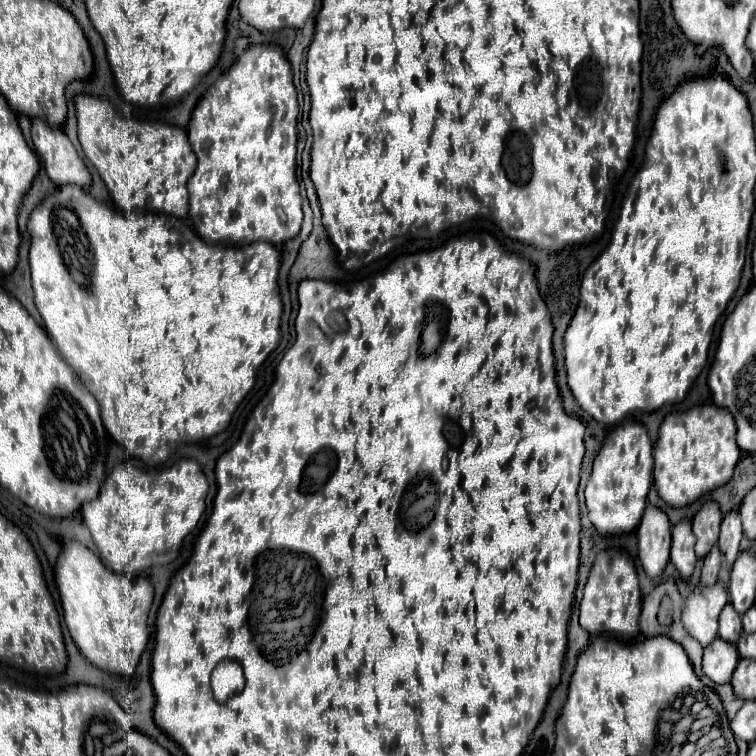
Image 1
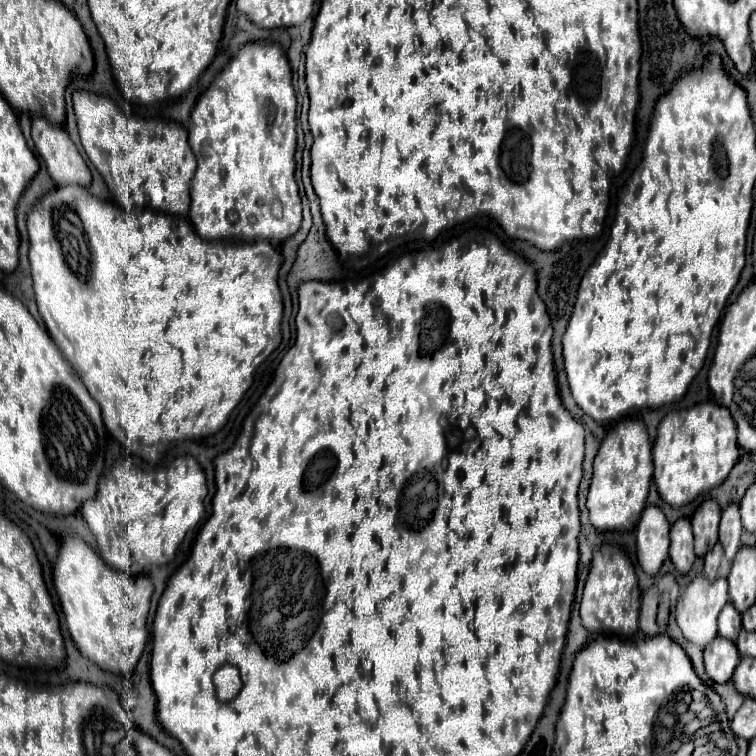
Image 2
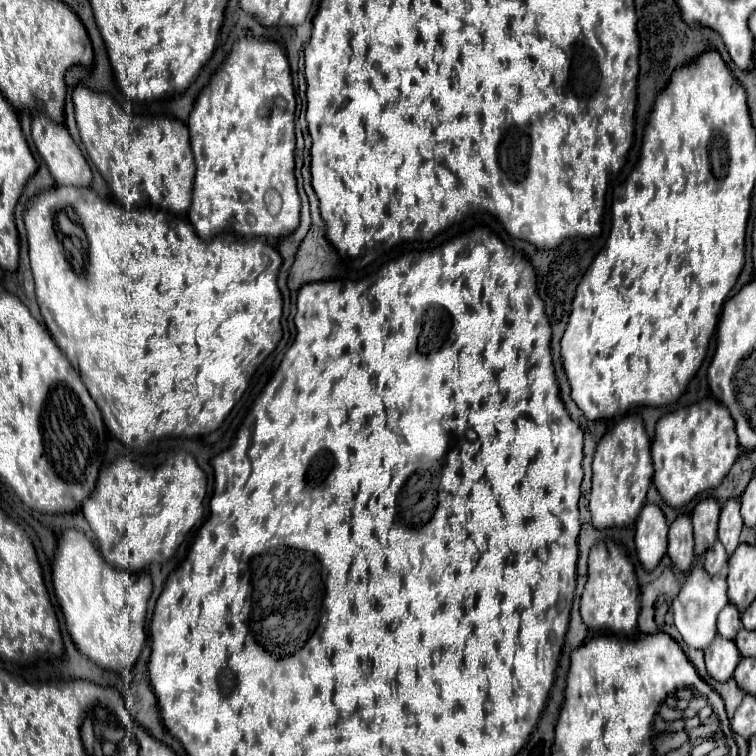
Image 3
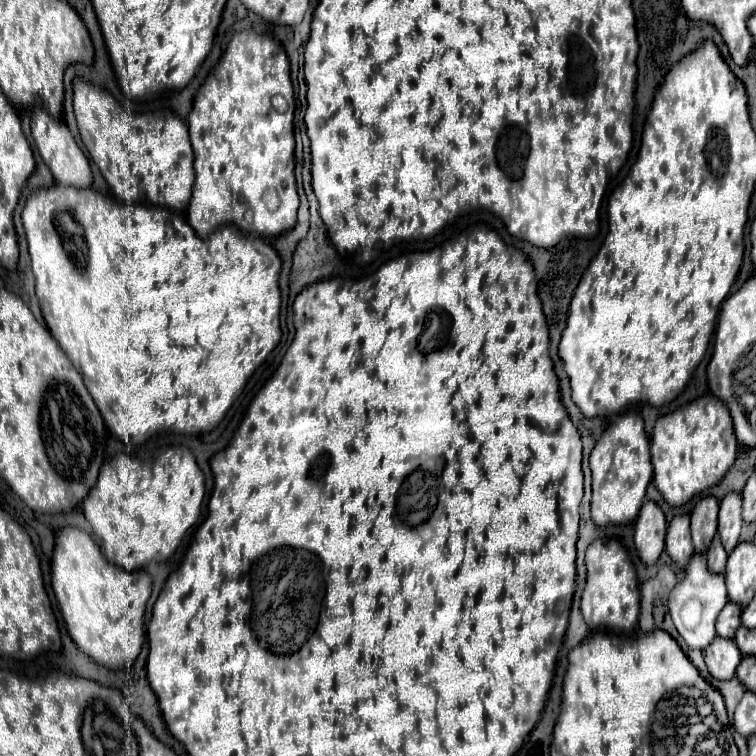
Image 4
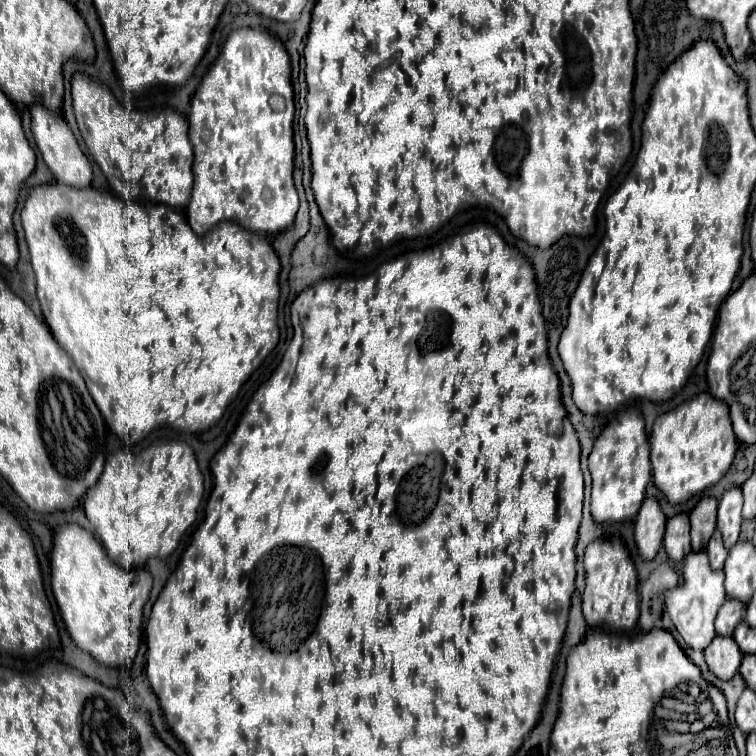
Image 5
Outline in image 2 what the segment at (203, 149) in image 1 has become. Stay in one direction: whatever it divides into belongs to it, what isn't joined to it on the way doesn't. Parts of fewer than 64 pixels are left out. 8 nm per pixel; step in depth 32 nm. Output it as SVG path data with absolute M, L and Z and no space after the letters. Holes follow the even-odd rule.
M246 42L240 46L240 50L230 58L230 62L224 66L224 70L214 78L214 82L204 90L204 94L200 96L200 100L196 102L192 114L190 114L190 122L188 122L188 132L190 132L190 148L196 156L198 162L198 170L192 178L190 184L190 194L192 194L192 204L190 204L190 224L194 226L196 234L204 240L222 240L222 238L230 238L230 240L268 240L274 244L284 242L288 236L292 236L302 222L302 206L300 206L300 196L298 196L298 186L296 186L296 178L294 178L294 150L296 150L296 94L292 88L292 72L290 72L290 64L288 58L284 54L284 50L274 44L274 42Z

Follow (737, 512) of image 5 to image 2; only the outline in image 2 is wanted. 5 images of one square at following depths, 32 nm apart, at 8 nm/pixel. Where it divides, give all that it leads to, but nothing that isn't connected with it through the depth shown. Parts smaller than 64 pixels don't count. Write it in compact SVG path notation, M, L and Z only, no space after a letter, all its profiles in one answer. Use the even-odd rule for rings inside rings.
M728 504L728 508L722 512L720 518L720 544L724 546L726 560L732 560L736 550L740 548L740 532L742 532L742 522L738 504Z

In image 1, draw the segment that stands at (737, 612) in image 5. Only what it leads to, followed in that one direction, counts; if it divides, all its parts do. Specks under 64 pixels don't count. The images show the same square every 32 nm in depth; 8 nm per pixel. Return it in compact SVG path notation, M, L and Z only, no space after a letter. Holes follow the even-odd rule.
M730 604L724 606L722 614L720 614L720 626L718 626L718 636L722 640L728 640L732 644L736 644L736 640L742 634L742 620L740 614L734 612L734 608Z

